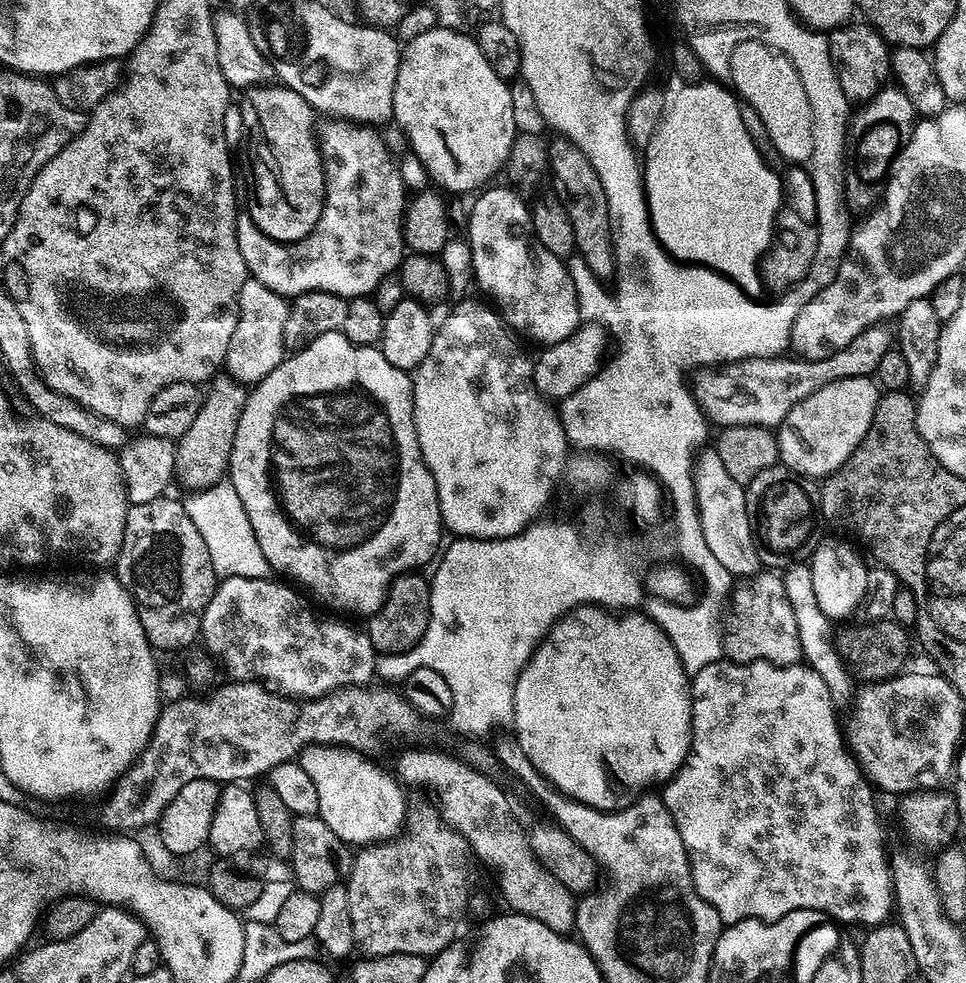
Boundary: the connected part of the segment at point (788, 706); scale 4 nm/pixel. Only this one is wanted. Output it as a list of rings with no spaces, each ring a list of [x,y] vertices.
[[[755,660],[749,664],[729,663],[727,667],[717,667],[703,673],[702,679],[708,684],[701,686],[700,693],[697,691],[692,701],[692,731],[698,739],[693,743],[683,766],[662,788],[664,804],[670,810],[688,851],[692,887],[707,904],[718,910],[718,918],[724,926],[743,920],[771,922],[794,910],[825,912],[844,926],[852,923],[865,926],[884,924],[889,919],[888,911],[893,911],[894,899],[890,860],[884,857],[884,832],[880,829],[880,816],[876,813],[876,800],[872,797],[874,788],[846,747],[841,721],[840,724],[836,721],[838,708],[832,702],[830,690],[826,690],[826,682],[822,682],[816,671],[803,662],[771,664],[765,660]]]

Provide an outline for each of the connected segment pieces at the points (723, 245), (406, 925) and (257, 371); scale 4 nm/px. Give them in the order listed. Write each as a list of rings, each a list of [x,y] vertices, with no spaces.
[[[685,83],[677,90],[676,97],[670,100],[663,114],[663,119],[642,148],[642,168],[643,171],[644,168],[648,171],[646,174],[643,173],[642,187],[647,192],[649,214],[655,218],[656,228],[660,228],[660,236],[664,236],[664,243],[673,255],[680,252],[680,256],[688,256],[690,260],[708,260],[708,264],[716,264],[716,268],[724,268],[724,273],[740,287],[741,291],[747,294],[756,294],[754,292],[760,288],[760,272],[756,269],[760,264],[760,255],[771,244],[772,247],[774,244],[774,229],[777,227],[780,211],[780,177],[773,169],[772,172],[768,169],[768,164],[764,161],[759,146],[752,141],[752,136],[748,133],[748,124],[744,121],[743,114],[740,113],[741,101],[727,87],[724,89],[723,83],[708,83]]]
[[[420,804],[417,808],[409,807],[406,812],[406,830],[408,828],[408,836],[403,834],[397,835],[391,843],[377,842],[361,847],[360,852],[356,856],[356,861],[352,864],[352,873],[346,879],[346,887],[348,890],[348,905],[350,906],[350,918],[352,919],[352,939],[357,949],[361,948],[365,957],[373,956],[389,956],[390,954],[414,954],[431,958],[437,956],[439,952],[444,952],[447,948],[453,947],[468,932],[468,920],[470,921],[470,913],[468,911],[468,902],[470,899],[470,891],[468,892],[468,883],[472,880],[472,860],[474,861],[474,853],[468,846],[468,839],[461,832],[451,828],[444,822],[437,805]]]
[[[249,278],[240,291],[240,317],[227,347],[224,366],[233,380],[245,386],[254,386],[277,368],[286,356],[284,327],[288,317],[289,301],[267,289],[262,282]]]

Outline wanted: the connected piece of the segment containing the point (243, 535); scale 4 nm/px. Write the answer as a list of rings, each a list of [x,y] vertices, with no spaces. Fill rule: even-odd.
[[[232,483],[213,484],[211,488],[189,496],[192,497],[183,501],[184,509],[186,514],[190,514],[194,526],[198,526],[198,534],[202,534],[206,542],[217,577],[267,577],[270,572],[268,563],[258,546],[258,538],[250,526],[248,515],[244,512],[242,498],[238,498]]]

